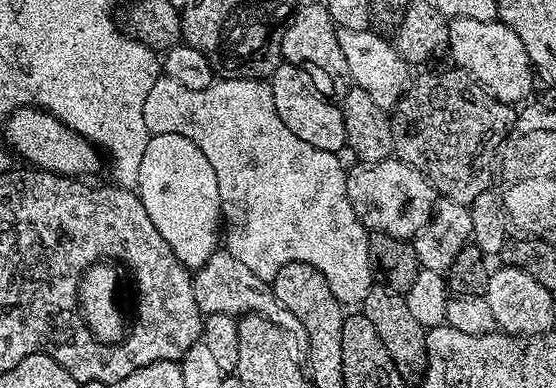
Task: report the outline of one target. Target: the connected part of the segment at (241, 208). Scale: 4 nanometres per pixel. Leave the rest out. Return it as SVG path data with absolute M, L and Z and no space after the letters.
M162 75L156 83L152 83L152 91L148 91L148 99L144 99L144 127L148 127L151 135L184 135L184 139L192 139L200 151L204 151L208 163L212 166L212 171L216 171L216 187L220 187L220 199L222 200L222 219L224 226L224 245L229 249L240 263L250 268L255 275L260 275L260 279L273 282L276 271L288 263L306 263L320 271L332 287L336 299L344 307L361 306L362 300L368 295L372 284L372 274L370 272L370 260L368 259L368 230L362 226L356 211L352 211L352 203L348 203L348 187L346 186L347 170L342 169L342 157L336 153L320 151L320 147L312 147L312 143L304 143L304 139L296 139L288 127L276 115L276 103L272 103L272 91L265 80L252 77L227 77L215 80L213 85L204 87L204 91L188 91L176 79Z

